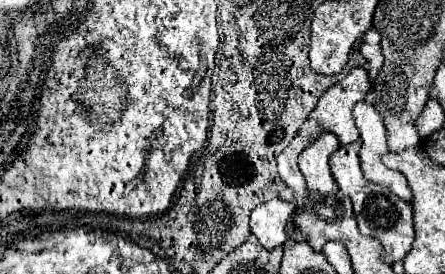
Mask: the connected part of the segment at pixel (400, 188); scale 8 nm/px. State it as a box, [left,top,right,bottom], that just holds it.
[354,101,412,201]

